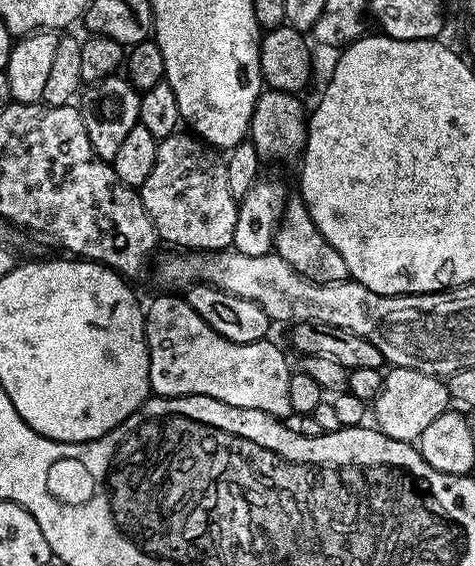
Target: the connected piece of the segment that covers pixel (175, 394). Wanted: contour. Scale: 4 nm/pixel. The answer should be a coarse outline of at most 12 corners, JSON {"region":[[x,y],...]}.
{"region":[[185,297],[145,307],[150,388],[294,414],[286,354],[220,336]]}

